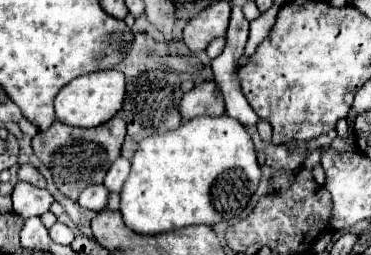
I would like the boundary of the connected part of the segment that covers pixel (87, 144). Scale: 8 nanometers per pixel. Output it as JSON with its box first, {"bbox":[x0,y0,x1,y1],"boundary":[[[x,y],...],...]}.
{"bbox":[32,113,126,199],"boundary":[[[120,113],[112,117],[106,125],[94,129],[78,129],[54,121],[48,131],[38,131],[32,137],[32,147],[36,157],[50,169],[56,187],[70,199],[76,199],[88,185],[104,181],[110,165],[120,155],[124,135],[126,135],[126,121],[122,119]]]}

